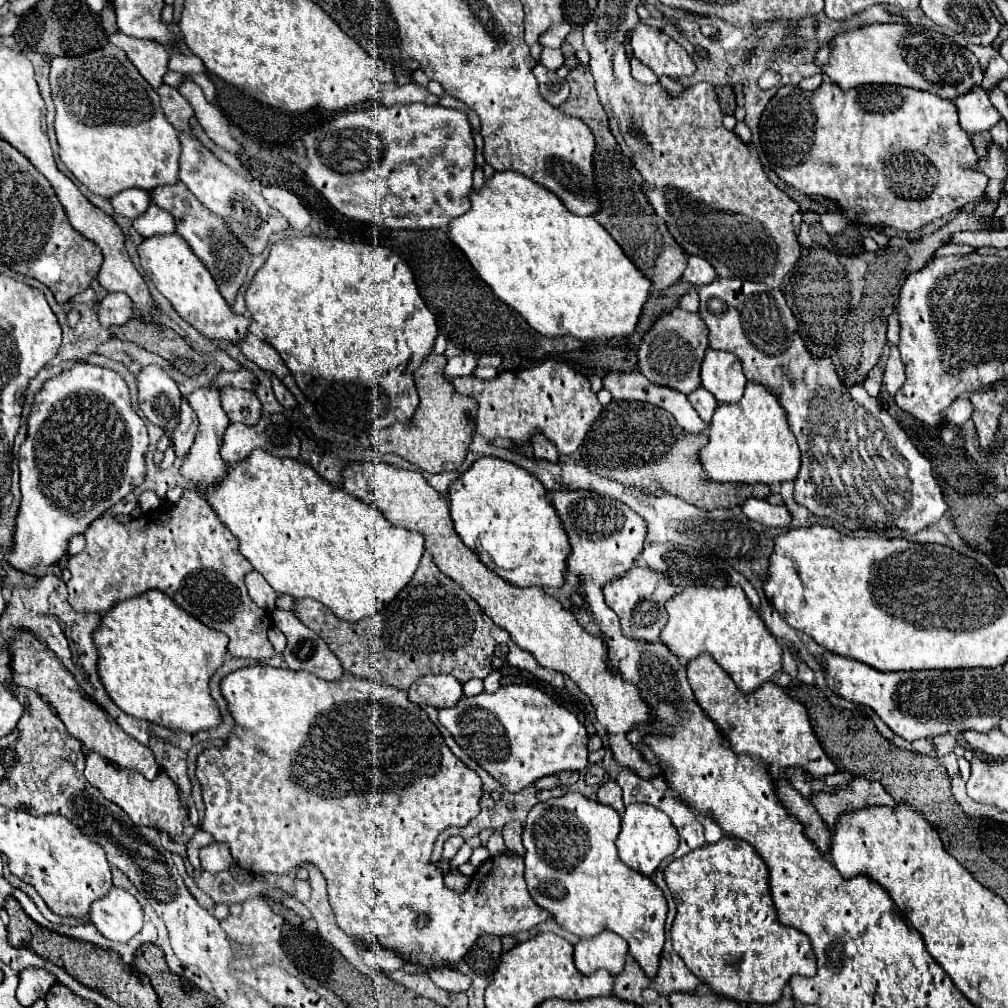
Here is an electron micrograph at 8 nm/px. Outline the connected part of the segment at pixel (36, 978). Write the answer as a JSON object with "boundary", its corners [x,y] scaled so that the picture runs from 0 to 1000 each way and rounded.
{"boundary":[[[25,960],[19,966],[21,974],[17,980],[17,992],[23,998],[31,998],[37,990],[45,990],[45,986],[49,984],[49,978],[53,978],[57,972],[53,970],[53,966],[49,966],[47,962],[41,960]]]}

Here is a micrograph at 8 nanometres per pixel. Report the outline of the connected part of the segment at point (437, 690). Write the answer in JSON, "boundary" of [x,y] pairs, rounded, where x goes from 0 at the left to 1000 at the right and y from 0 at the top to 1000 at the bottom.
{"boundary":[[[420,671],[406,681],[404,688],[420,702],[447,702],[459,692],[459,681],[445,671]]]}

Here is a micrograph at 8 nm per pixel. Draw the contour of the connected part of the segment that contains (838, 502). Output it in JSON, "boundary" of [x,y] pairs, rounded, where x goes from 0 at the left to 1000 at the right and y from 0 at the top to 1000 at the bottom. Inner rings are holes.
{"boundary":[[[711,276],[699,286],[693,286],[693,313],[703,325],[703,343],[709,347],[727,349],[735,361],[741,377],[759,381],[771,391],[781,409],[785,427],[795,444],[795,466],[789,476],[789,496],[801,502],[809,512],[824,514],[842,526],[862,524],[872,526],[872,508],[888,506],[888,522],[900,528],[912,528],[939,508],[934,484],[926,474],[924,460],[912,450],[902,433],[854,383],[838,383],[826,367],[826,359],[818,353],[807,353],[793,331],[793,319],[773,288],[761,288],[759,282],[749,282],[733,276]],[[811,419],[828,419],[826,433],[830,431],[830,444],[824,444],[824,435],[811,431]]]}

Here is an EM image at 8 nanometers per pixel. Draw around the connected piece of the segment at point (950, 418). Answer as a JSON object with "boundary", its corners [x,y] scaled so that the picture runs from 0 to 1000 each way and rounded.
{"boundary":[[[957,395],[957,397],[949,397],[949,399],[945,399],[945,403],[938,409],[938,411],[934,411],[936,413],[936,419],[938,421],[955,421],[955,419],[959,419],[961,415],[963,415],[963,399]]]}

